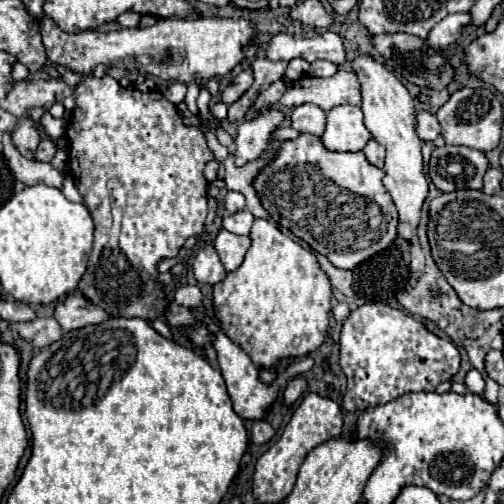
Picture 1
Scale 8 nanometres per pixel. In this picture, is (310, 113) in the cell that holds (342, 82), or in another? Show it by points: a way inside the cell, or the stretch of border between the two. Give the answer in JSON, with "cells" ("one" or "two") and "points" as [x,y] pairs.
{"cells":"two","points":[[294,108],[305,103],[314,103],[327,112]]}

